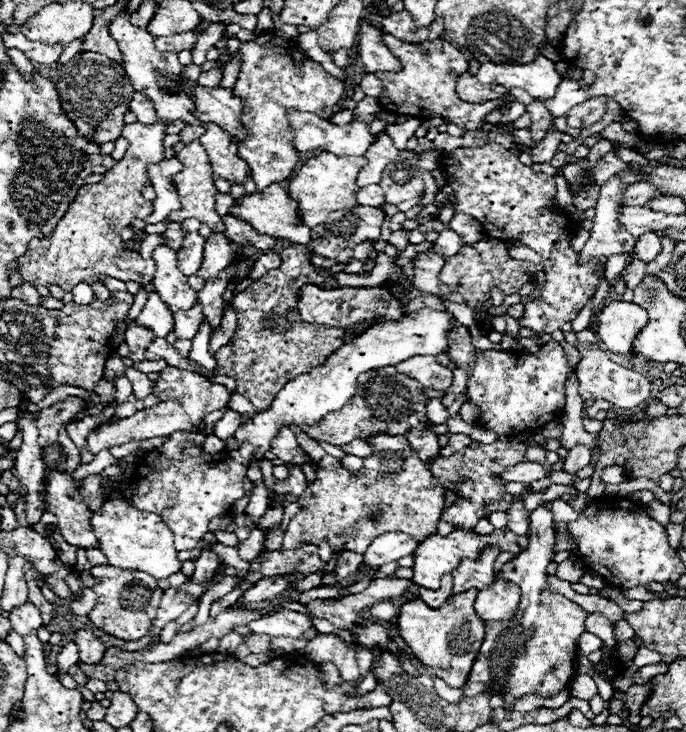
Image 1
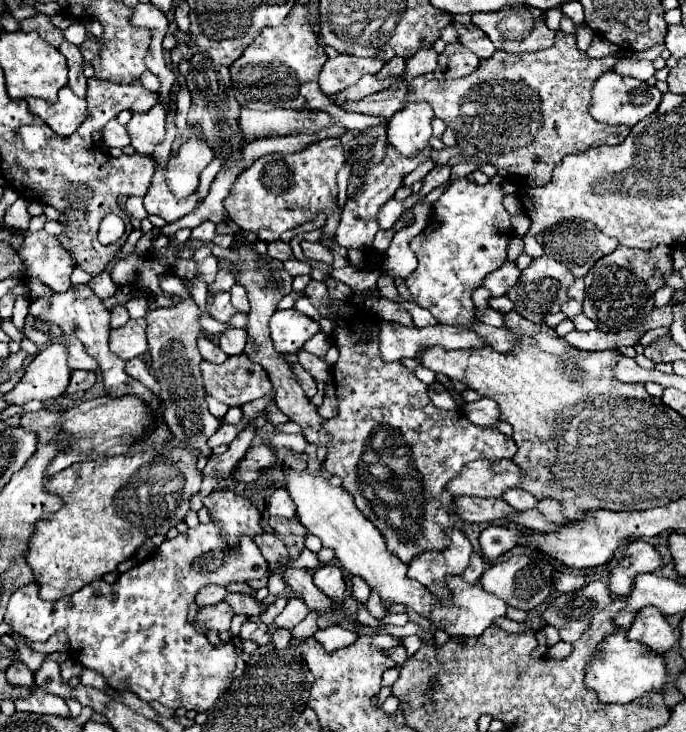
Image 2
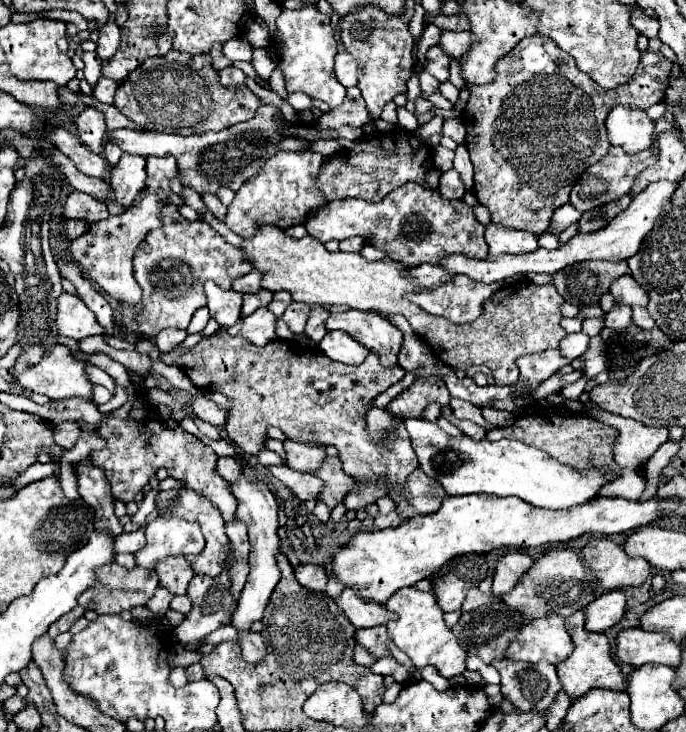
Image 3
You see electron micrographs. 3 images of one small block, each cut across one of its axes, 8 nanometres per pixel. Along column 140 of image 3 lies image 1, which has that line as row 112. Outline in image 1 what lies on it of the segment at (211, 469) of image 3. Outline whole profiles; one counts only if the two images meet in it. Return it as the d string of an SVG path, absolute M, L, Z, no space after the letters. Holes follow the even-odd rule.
M384 34L384 44L400 58L404 70L398 74L376 74L382 80L382 110L394 114L410 114L410 116L428 116L428 118L448 118L462 130L480 130L484 116L502 106L502 102L486 102L474 104L464 102L456 94L456 80L462 72L468 70L468 62L460 50L456 50L450 42L436 38L432 42L402 42L394 36Z

